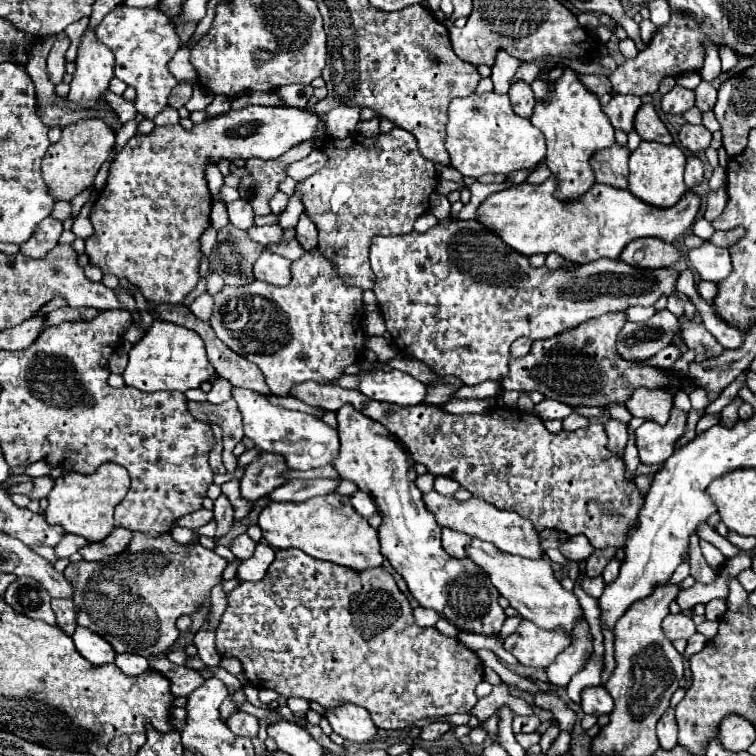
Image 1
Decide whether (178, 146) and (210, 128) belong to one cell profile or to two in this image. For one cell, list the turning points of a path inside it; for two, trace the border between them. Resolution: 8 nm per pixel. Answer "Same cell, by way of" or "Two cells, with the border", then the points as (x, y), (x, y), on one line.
Same cell, by way of (190, 140)

